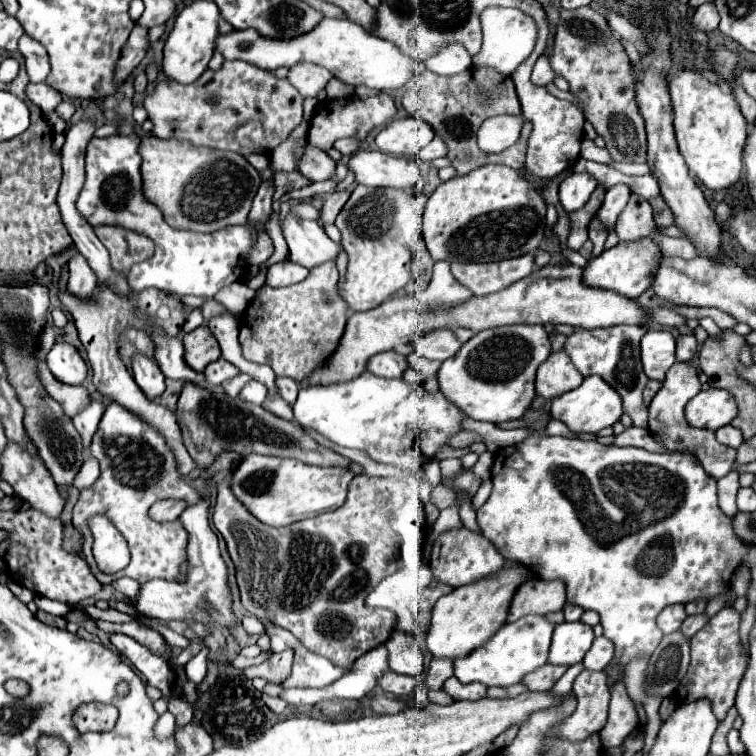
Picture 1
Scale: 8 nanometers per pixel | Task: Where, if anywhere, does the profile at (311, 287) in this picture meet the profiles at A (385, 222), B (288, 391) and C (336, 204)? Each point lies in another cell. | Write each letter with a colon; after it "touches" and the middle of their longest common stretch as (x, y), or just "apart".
A: touches (343, 299)
B: touches (288, 377)
C: apart

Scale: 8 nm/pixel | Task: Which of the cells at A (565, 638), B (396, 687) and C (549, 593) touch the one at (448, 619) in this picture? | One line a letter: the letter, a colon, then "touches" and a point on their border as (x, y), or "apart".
A: apart
B: apart
C: touches (511, 599)

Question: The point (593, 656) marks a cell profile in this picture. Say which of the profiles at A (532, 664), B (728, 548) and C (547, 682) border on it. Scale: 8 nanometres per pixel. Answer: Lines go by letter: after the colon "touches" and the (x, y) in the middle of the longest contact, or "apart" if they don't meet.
A: apart
B: touches (611, 644)
C: apart

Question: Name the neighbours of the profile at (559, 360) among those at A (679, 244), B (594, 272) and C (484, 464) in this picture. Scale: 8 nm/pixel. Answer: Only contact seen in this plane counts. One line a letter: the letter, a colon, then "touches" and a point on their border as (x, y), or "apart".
A: apart
B: apart
C: apart

